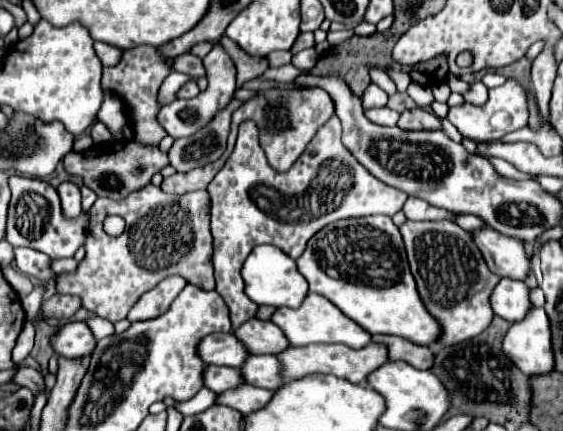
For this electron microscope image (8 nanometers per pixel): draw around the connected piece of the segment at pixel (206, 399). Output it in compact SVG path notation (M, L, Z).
M204 387L204 389L200 389L200 393L198 393L196 397L188 399L188 401L178 403L178 401L174 401L172 397L168 397L168 401L164 401L164 403L166 403L166 405L178 405L178 411L180 411L182 415L196 415L196 413L212 407L212 405L216 403L216 397L218 397L218 395L214 395L210 389Z

